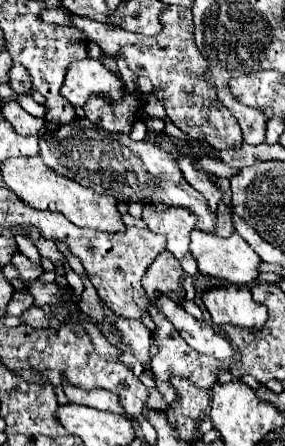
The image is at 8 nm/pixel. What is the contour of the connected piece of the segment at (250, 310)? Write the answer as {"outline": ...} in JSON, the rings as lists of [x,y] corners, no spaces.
{"outline":[[[232,284],[210,288],[202,294],[202,302],[212,316],[212,322],[218,326],[234,324],[242,328],[262,328],[268,318],[268,310],[252,300],[248,286],[234,288]]]}

